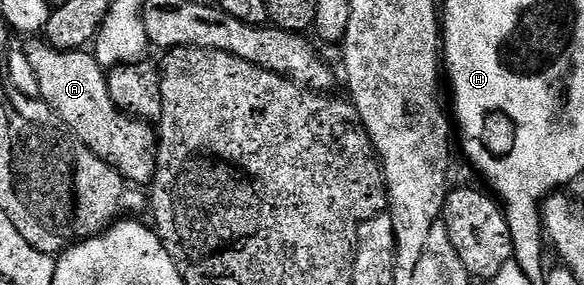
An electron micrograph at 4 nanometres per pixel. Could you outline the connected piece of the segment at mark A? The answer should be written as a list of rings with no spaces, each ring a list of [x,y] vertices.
[[[40,38],[27,39],[26,62],[36,80],[37,95],[79,142],[104,160],[131,185],[146,186],[154,178],[157,166],[157,133],[143,119],[123,114],[108,92],[105,69],[86,50],[58,51]]]

